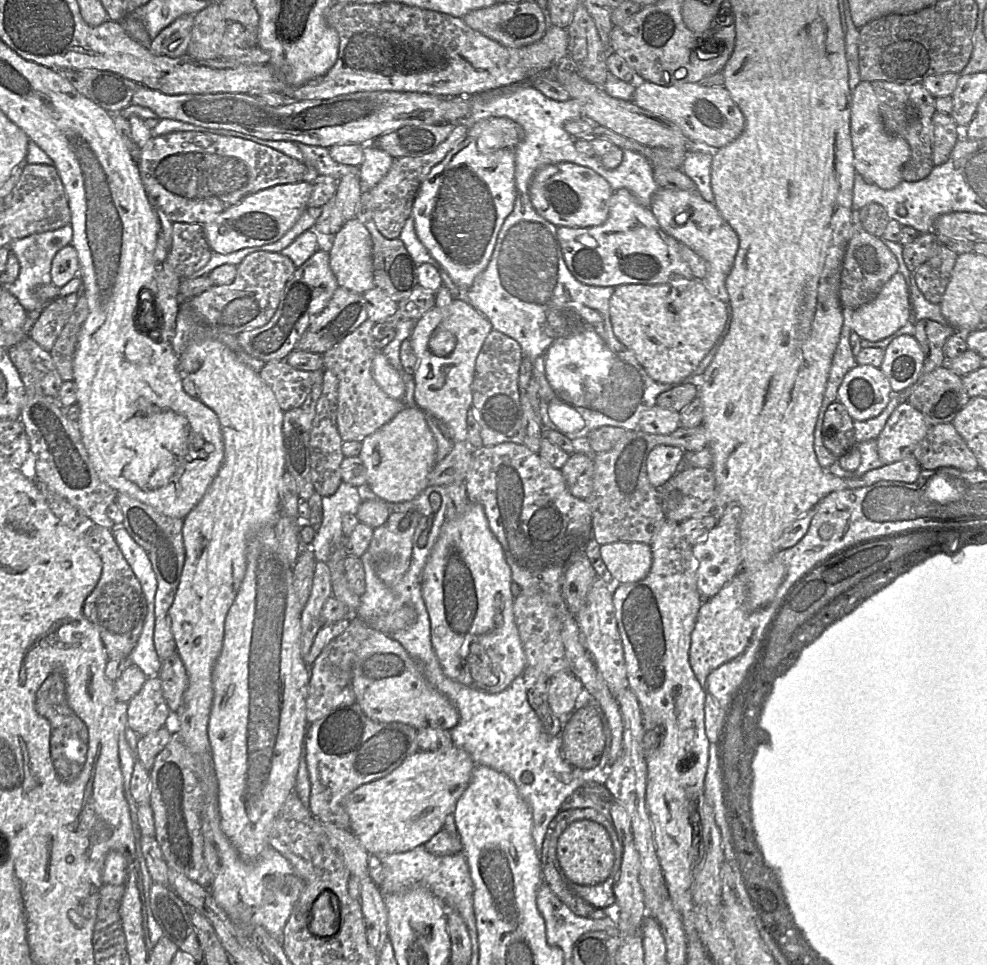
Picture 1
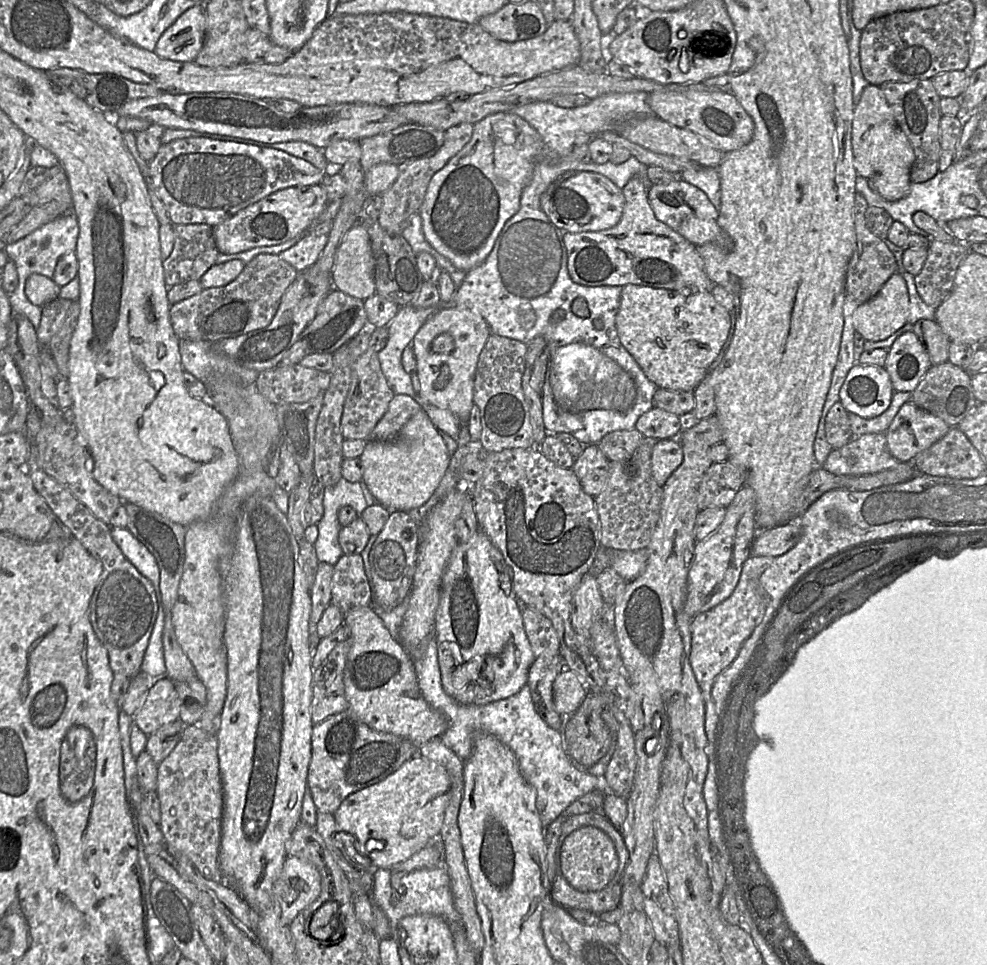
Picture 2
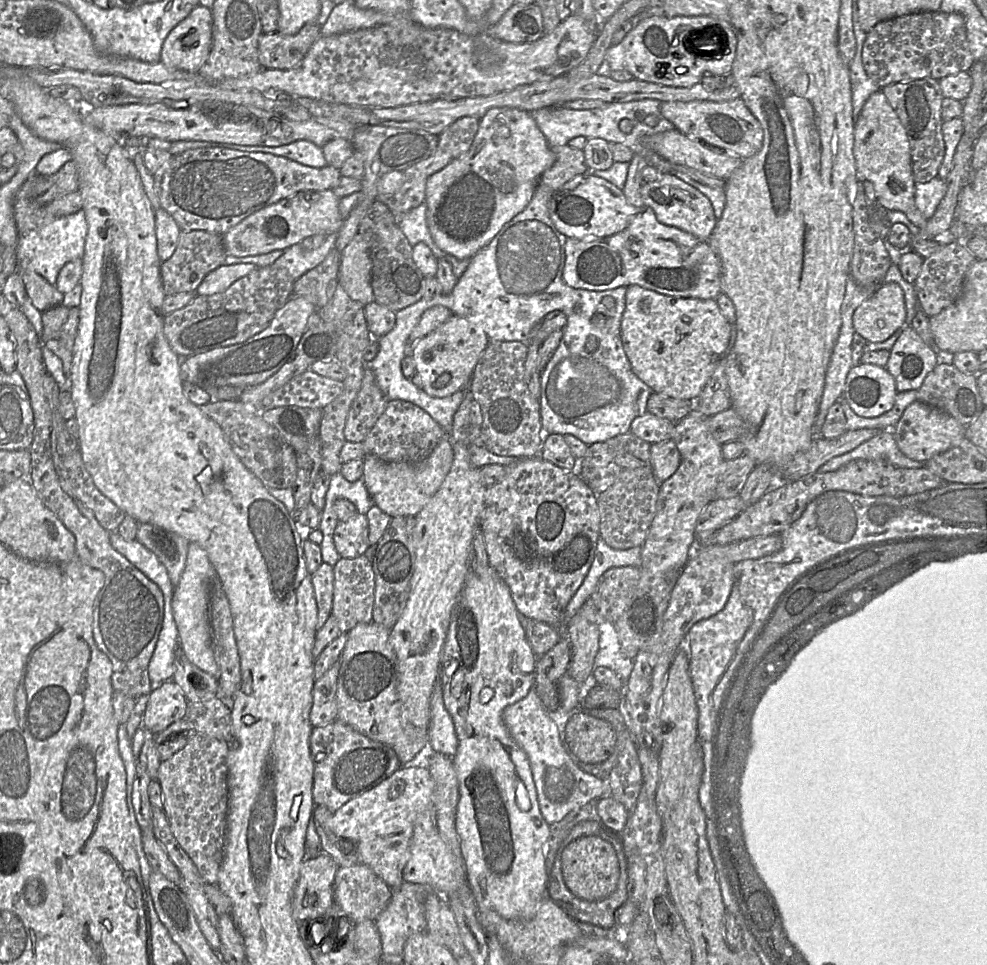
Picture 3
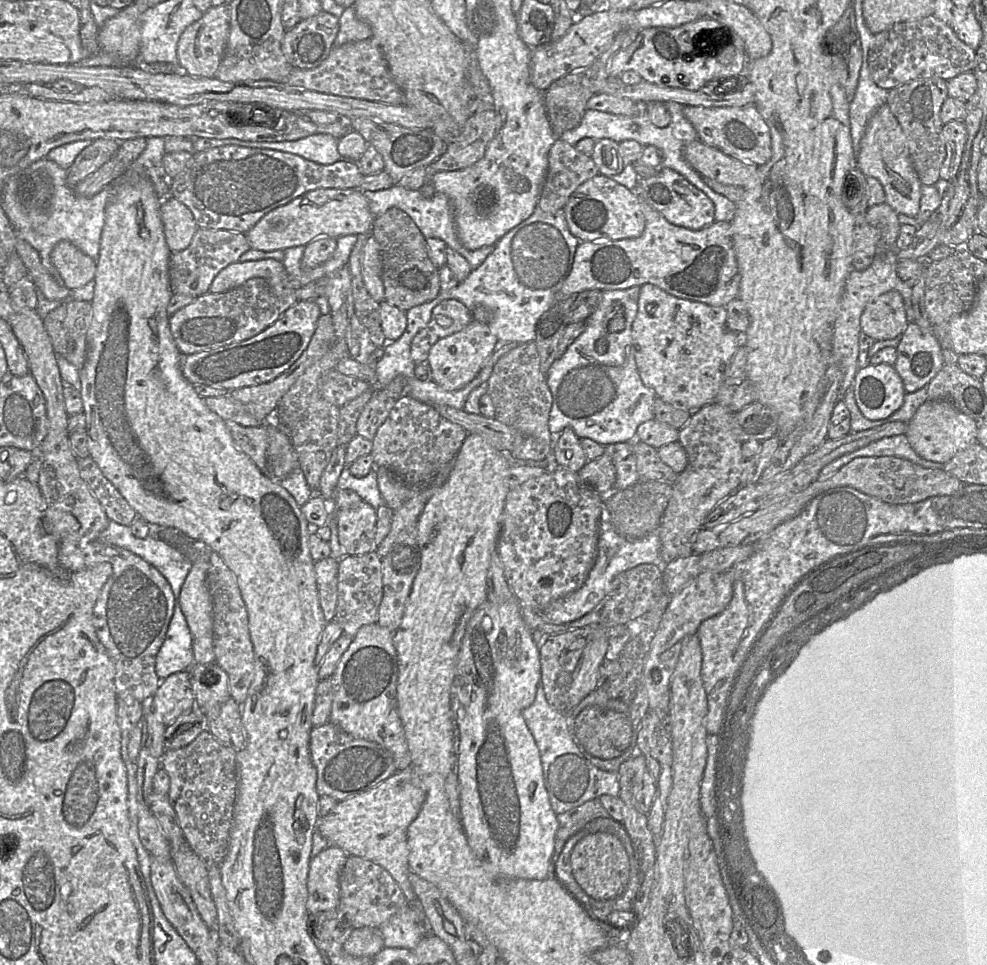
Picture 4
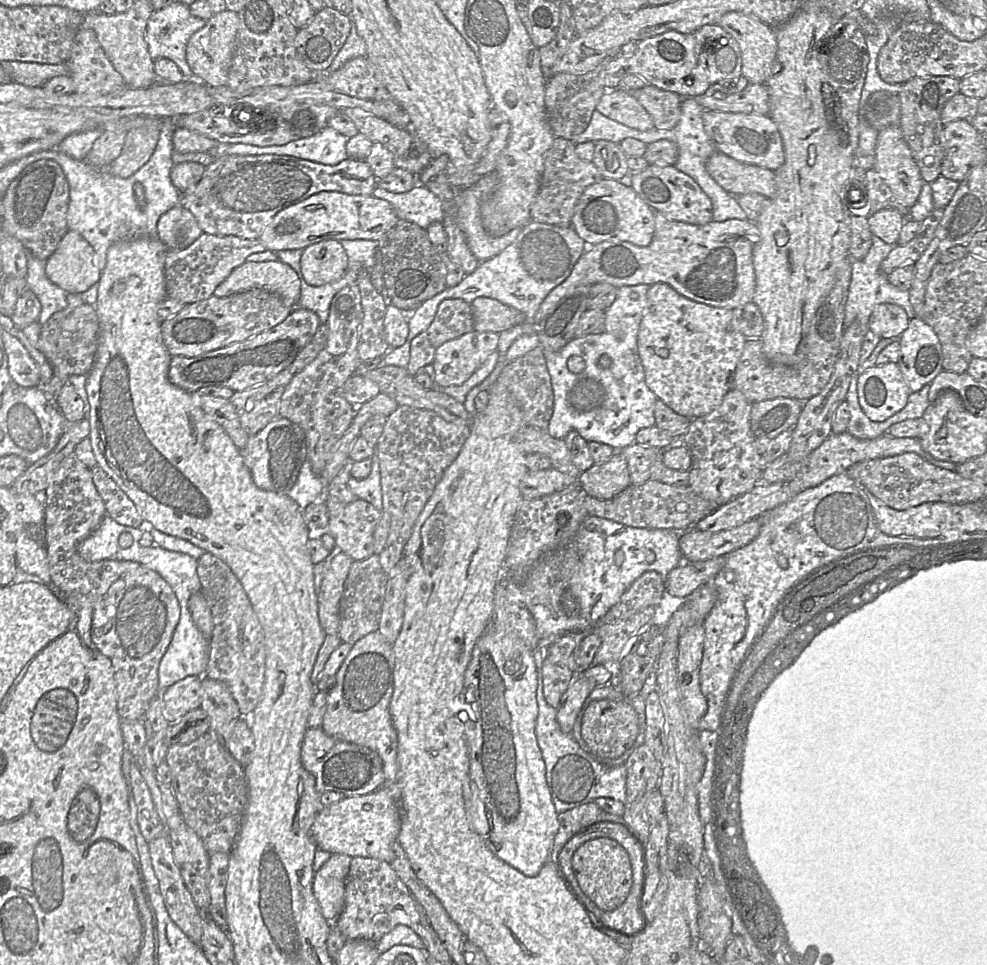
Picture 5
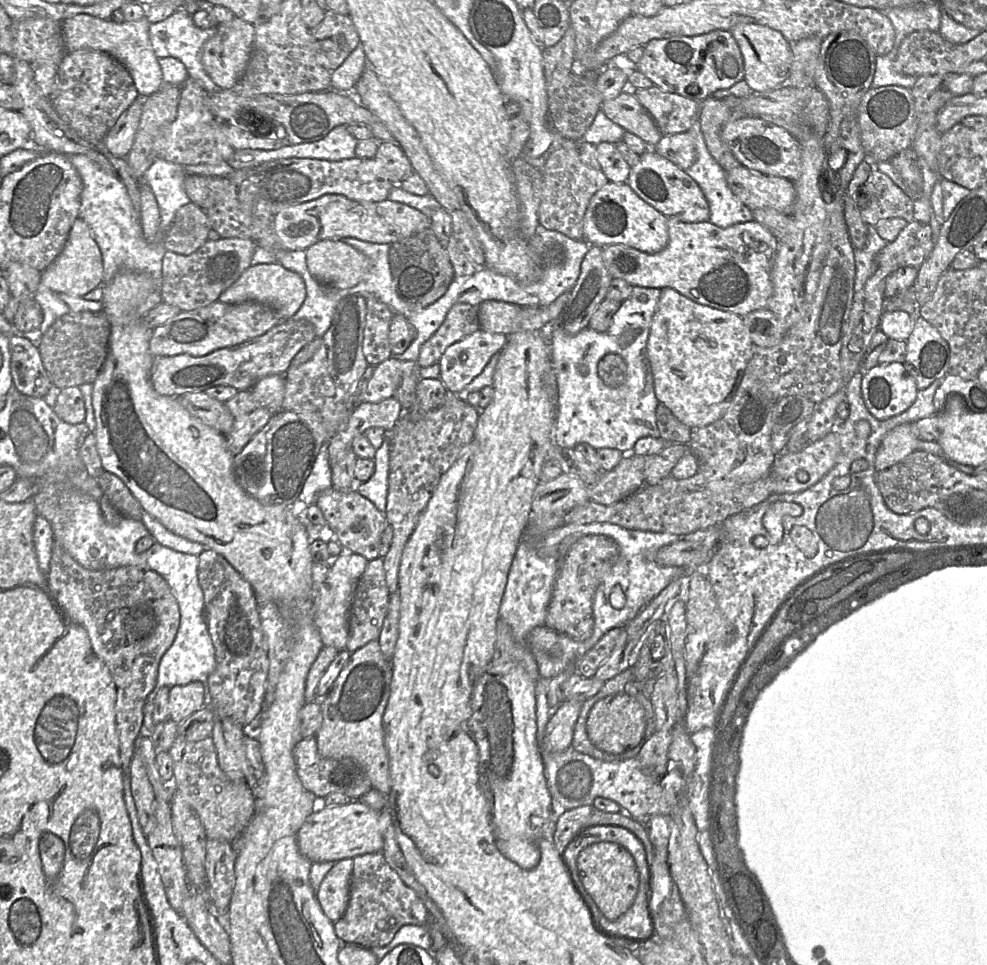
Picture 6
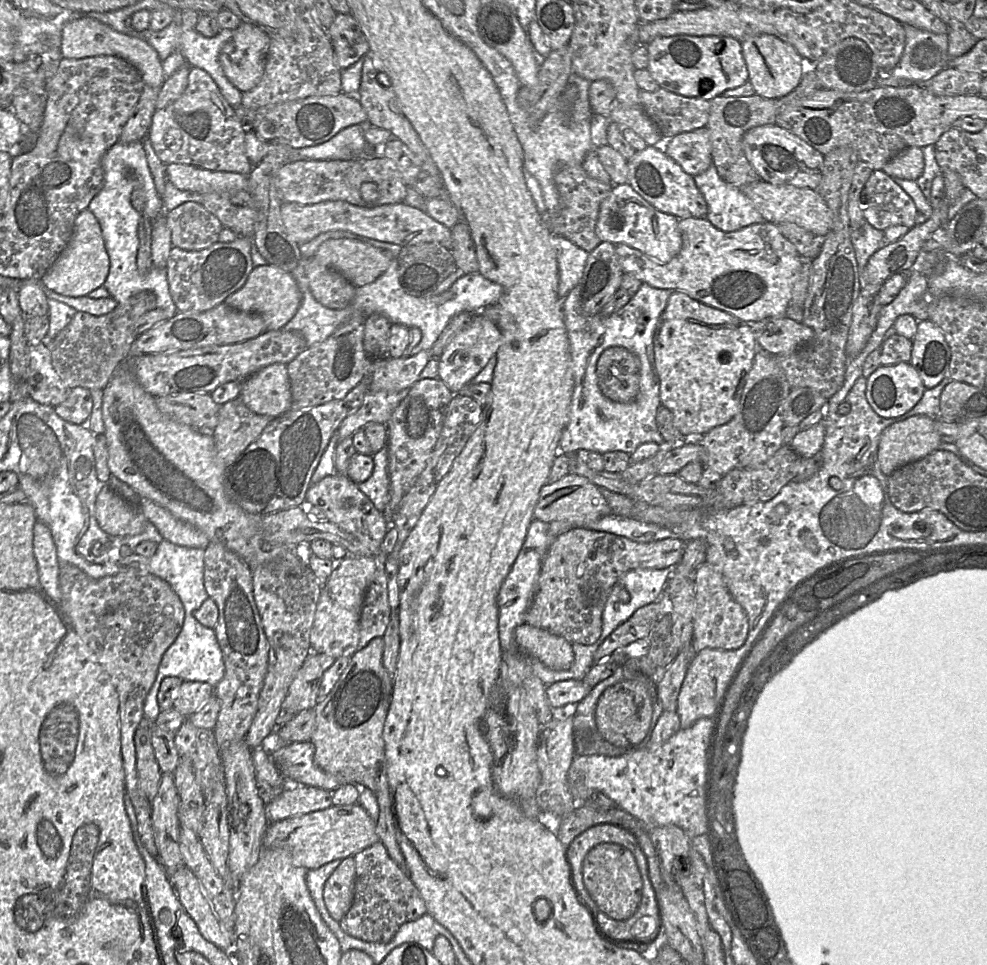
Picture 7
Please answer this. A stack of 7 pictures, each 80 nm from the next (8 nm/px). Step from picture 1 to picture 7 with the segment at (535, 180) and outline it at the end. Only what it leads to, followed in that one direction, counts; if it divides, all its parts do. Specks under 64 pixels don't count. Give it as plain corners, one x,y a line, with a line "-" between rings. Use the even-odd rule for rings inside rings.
628,183
613,185
612,191
600,206
596,233
601,242
623,244
635,248
662,263
672,260
681,250
682,236
678,218
659,211

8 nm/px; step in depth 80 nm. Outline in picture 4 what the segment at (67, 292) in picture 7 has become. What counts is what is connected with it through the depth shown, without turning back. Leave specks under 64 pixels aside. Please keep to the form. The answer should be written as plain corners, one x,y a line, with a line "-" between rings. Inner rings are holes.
67,240
54,246
51,261
69,290
81,288
95,277
96,261

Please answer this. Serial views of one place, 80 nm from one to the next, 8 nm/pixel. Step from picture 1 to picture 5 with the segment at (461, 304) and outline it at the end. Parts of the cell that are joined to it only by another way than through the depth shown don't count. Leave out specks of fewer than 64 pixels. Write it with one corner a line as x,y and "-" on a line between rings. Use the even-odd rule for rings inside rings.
473,330
439,346
431,363
439,388
467,381
498,348
499,333

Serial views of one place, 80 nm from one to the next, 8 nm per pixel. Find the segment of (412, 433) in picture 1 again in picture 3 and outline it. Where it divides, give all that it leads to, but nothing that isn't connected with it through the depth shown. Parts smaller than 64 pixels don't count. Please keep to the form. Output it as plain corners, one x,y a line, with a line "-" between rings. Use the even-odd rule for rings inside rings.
449,437
417,463
385,462
373,455
366,455
363,461
363,480
374,505
391,517
416,517
442,486
453,465
454,451

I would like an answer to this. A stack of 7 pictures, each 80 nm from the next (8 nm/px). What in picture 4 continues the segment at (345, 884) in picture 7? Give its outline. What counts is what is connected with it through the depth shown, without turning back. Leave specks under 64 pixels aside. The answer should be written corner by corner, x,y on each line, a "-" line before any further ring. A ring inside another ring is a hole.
330,844
311,858
306,883
306,909
310,915
338,906
339,878
347,858
346,852

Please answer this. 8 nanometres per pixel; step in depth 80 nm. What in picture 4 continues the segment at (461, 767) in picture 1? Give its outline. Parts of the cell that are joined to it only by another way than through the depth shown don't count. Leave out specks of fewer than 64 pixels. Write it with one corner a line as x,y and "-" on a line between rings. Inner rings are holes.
406,768
396,771
373,789
338,802
328,814
320,818
317,829
330,845
339,847
348,855
368,859
382,866
397,882
407,902
417,901
409,882
407,830
417,817
425,798
426,792
419,778
411,768

